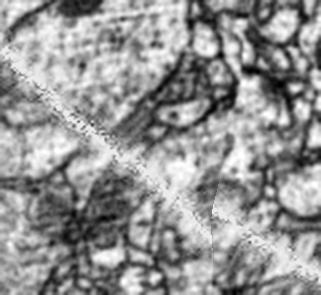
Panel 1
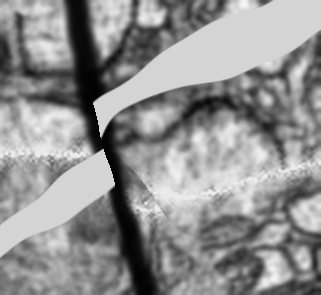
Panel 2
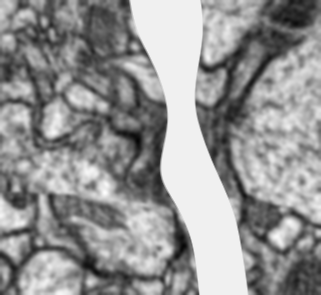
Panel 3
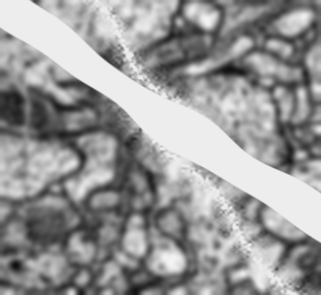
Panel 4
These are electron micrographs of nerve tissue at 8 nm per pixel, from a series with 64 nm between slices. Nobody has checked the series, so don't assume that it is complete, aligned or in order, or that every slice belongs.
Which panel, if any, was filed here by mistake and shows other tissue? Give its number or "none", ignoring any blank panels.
none

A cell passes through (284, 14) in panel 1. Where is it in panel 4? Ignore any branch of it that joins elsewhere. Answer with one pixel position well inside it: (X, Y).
(295, 23)

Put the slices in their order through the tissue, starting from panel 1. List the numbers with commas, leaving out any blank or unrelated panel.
1, 2, 3, 4

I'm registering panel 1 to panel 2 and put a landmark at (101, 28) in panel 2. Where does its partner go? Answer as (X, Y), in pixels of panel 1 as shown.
(157, 50)

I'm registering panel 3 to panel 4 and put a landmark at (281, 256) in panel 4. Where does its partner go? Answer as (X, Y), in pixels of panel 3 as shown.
(6, 257)

